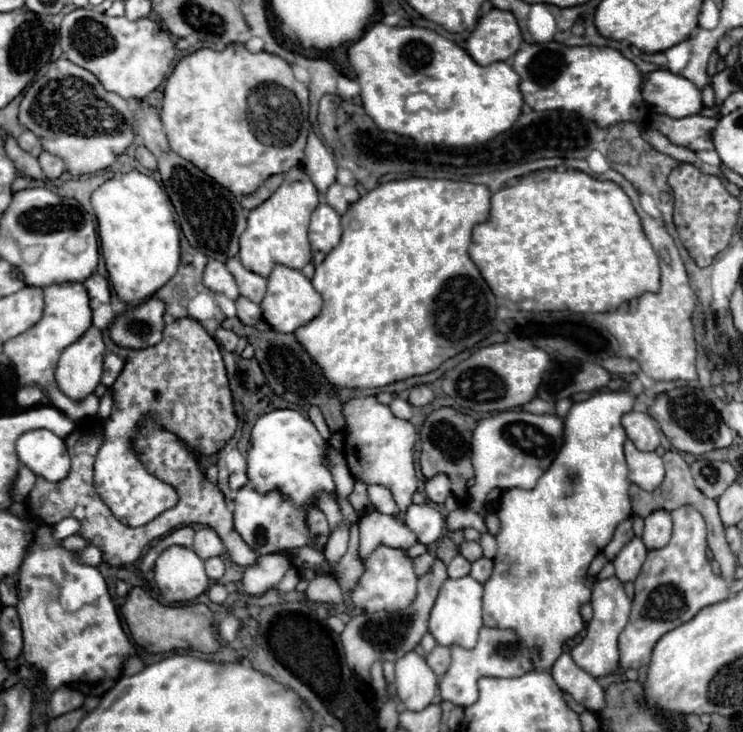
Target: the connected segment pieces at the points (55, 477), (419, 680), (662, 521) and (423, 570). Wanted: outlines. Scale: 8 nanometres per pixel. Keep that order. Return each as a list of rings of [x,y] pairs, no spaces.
[[[34,429],[20,435],[16,441],[18,459],[38,477],[50,483],[66,479],[70,473],[70,457],[64,439],[48,429]]]
[[[416,651],[396,661],[396,693],[410,711],[422,711],[438,691],[438,677]]]
[[[654,511],[650,517],[646,517],[646,527],[642,541],[648,549],[660,549],[668,545],[672,535],[672,519],[666,511]]]
[[[424,553],[424,555],[416,557],[416,559],[414,559],[414,573],[416,573],[418,577],[426,575],[428,569],[432,567],[432,563],[434,563],[434,557],[432,557],[430,553]]]

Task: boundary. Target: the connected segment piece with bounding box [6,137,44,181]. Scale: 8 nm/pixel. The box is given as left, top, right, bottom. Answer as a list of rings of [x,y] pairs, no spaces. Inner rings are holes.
[[[8,137],[6,139],[6,153],[12,159],[12,163],[16,165],[16,169],[18,169],[20,175],[30,177],[30,179],[36,179],[36,181],[42,181],[44,179],[44,173],[42,173],[42,169],[38,165],[38,159],[30,157],[30,153],[22,151],[18,147],[18,143],[16,143],[14,137]]]

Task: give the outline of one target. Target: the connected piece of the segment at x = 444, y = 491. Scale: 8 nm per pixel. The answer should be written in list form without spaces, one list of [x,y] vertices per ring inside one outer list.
[[[436,473],[434,477],[426,479],[426,495],[428,495],[430,501],[446,501],[452,495],[448,475]]]

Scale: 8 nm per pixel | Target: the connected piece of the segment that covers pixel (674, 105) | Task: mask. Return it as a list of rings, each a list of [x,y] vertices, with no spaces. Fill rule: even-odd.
[[[658,69],[644,75],[642,97],[656,113],[670,117],[688,117],[700,113],[702,95],[682,75],[674,75],[666,69]]]

